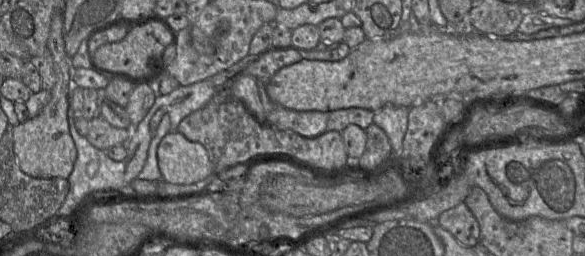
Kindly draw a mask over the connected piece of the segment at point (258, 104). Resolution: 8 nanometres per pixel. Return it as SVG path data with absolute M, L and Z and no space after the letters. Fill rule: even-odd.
M345 42L330 44L326 49L321 50L290 50L290 51L270 51L259 56L258 60L252 62L246 69L236 75L236 78L230 81L225 88L229 96L238 100L242 105L261 122L269 124L280 130L291 130L307 138L317 137L326 131L338 131L342 133L348 125L355 124L366 130L373 124L374 111L363 108L339 109L331 112L320 111L296 111L282 107L268 97L266 86L271 78L281 68L299 62L301 60L324 60L340 61L344 59L351 51L351 48Z

